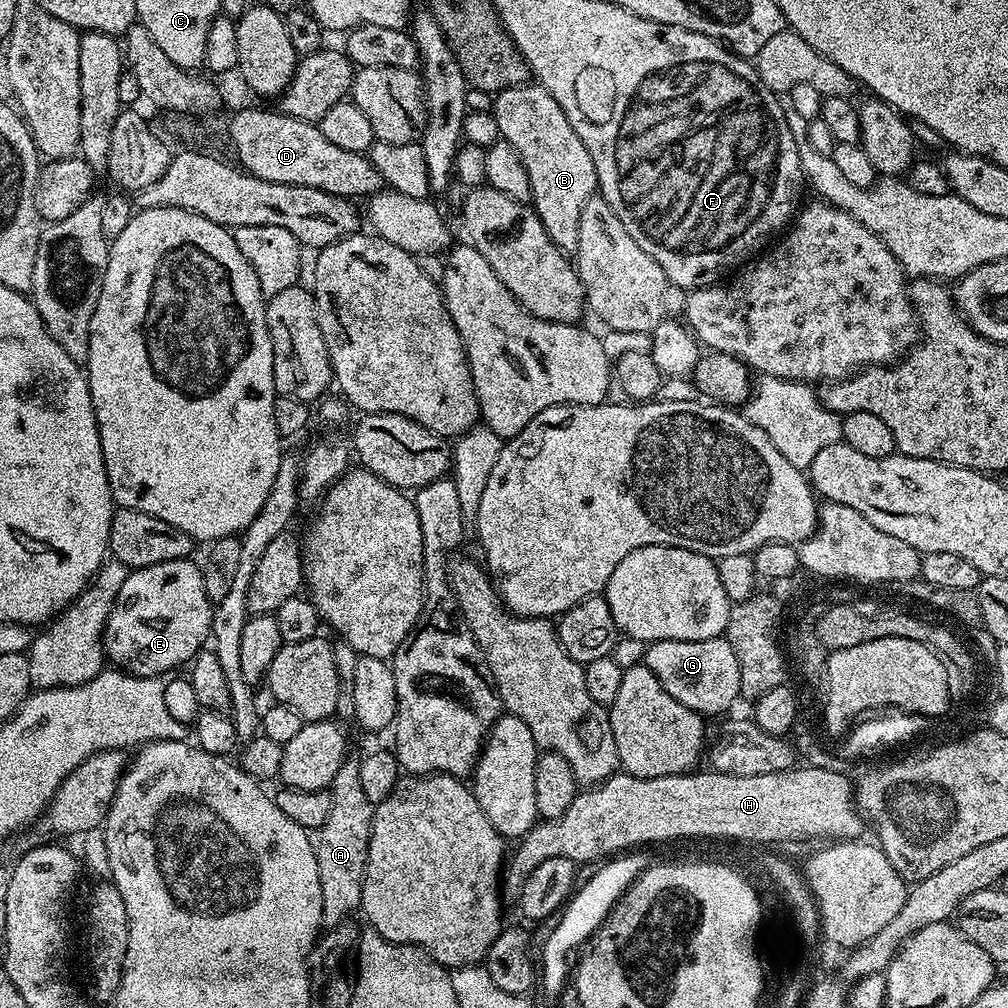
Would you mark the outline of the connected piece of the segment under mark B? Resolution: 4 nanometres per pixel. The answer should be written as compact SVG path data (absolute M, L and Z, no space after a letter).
M529 82L507 88L495 93L493 100L496 101L490 105L490 111L498 122L500 139L514 146L518 158L522 158L522 166L526 166L526 178L530 178L532 191L531 208L536 211L546 234L550 234L550 238L560 247L561 252L575 253L578 246L578 222L582 218L582 206L586 206L588 199L598 192L594 158L590 158L590 150L586 150L586 146L582 146L582 138L574 134L574 126L570 126L570 118L566 118L562 106L558 106L558 102L554 102L551 94L545 88L541 88L539 83Z

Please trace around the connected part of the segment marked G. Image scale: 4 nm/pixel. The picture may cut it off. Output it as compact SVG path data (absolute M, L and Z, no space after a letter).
M715 636L705 640L653 640L644 649L644 665L662 682L666 694L670 698L678 698L682 706L690 706L699 716L719 717L735 700L741 699L740 675L738 674L738 658L734 658L734 646L724 636Z

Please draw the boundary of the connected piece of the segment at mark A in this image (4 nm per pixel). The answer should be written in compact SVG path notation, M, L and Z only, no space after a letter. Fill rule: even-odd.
M354 756L347 757L338 768L330 789L329 817L318 830L315 841L319 881L322 885L323 925L328 928L347 919L352 910L357 911L361 900L375 807L362 791L359 769L360 761Z

